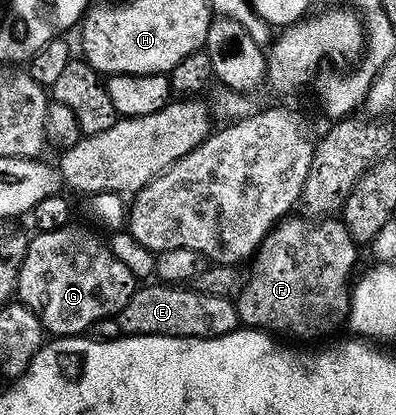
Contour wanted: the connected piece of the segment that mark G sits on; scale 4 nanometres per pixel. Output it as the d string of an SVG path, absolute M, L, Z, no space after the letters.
M72 223L57 231L39 233L31 237L31 246L25 255L25 263L19 275L17 297L33 310L48 334L55 337L77 337L86 334L97 322L115 317L133 299L137 280L132 271L117 259L106 240L99 238L91 229Z

